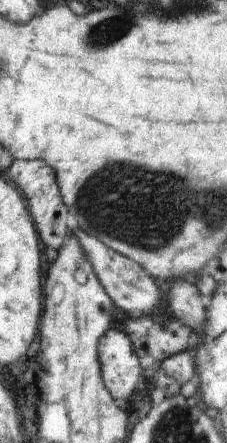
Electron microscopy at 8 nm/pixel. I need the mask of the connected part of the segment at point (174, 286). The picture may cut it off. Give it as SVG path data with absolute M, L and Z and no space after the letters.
M177 279L164 290L168 295L168 307L172 315L188 325L194 331L200 332L206 325L206 306L200 299L200 289L190 281Z

